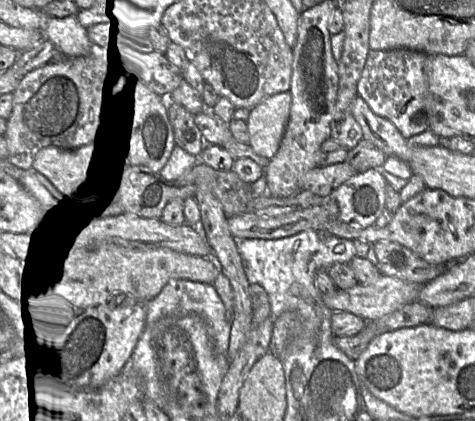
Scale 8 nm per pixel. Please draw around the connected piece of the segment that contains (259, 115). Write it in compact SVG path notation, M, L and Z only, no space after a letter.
M290 91L273 94L251 108L247 122L248 144L260 156L272 159L276 154L291 107Z

